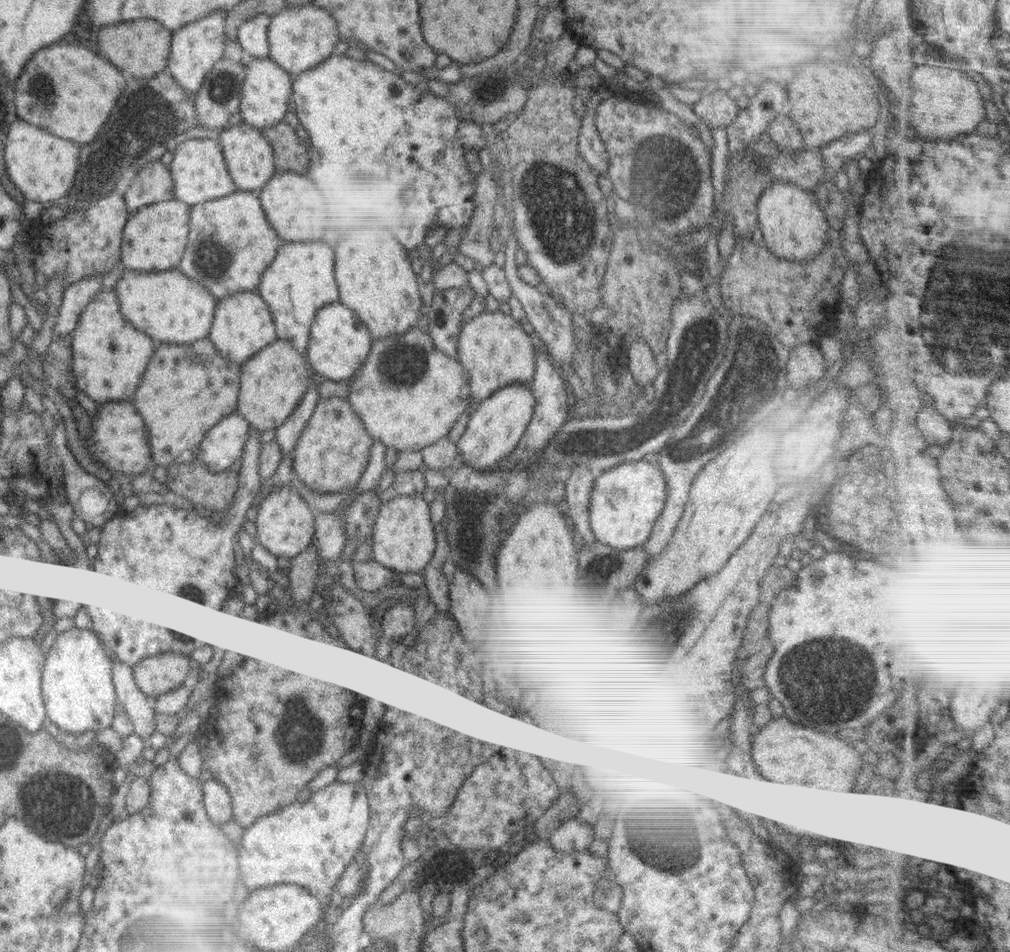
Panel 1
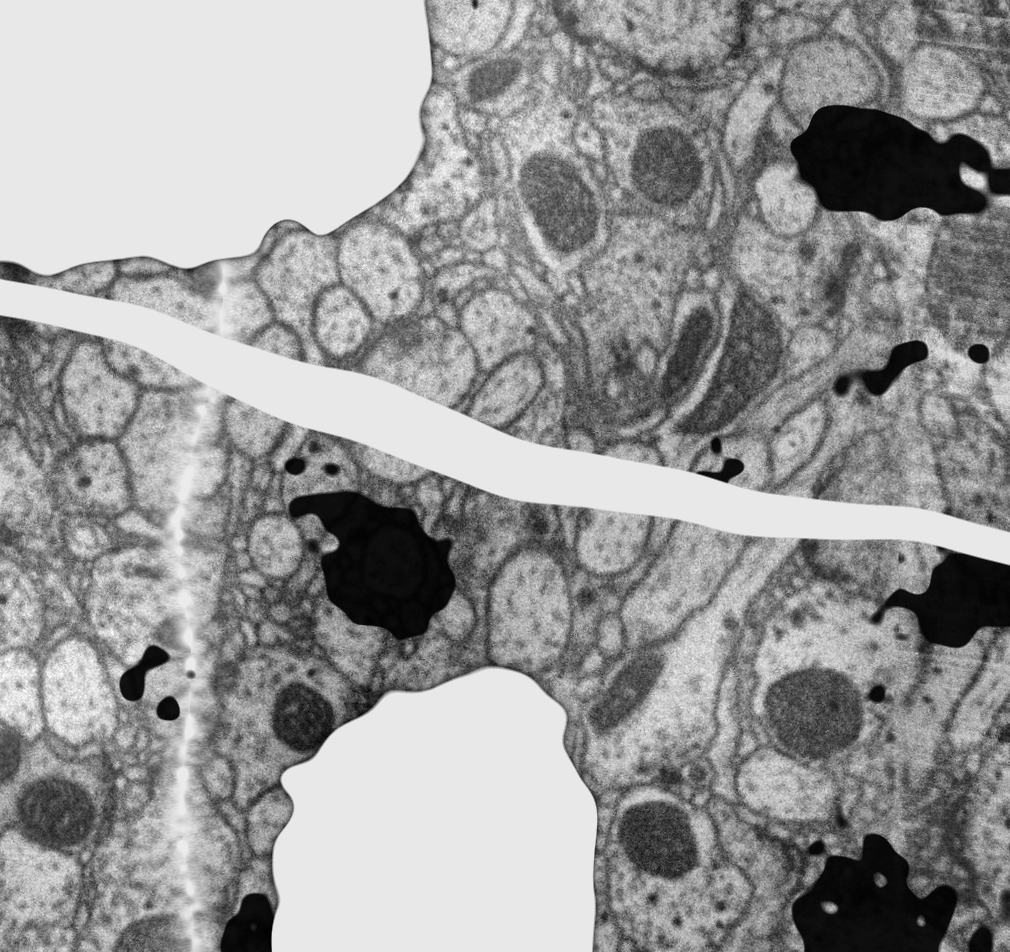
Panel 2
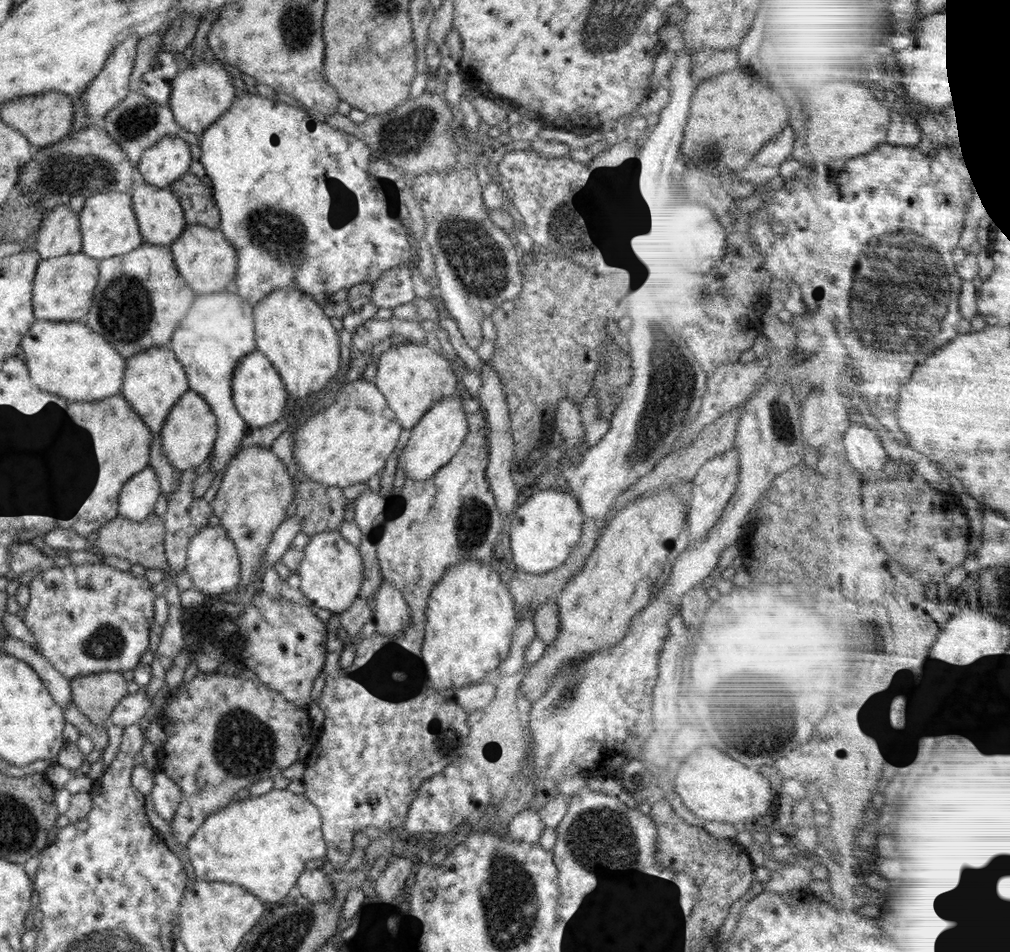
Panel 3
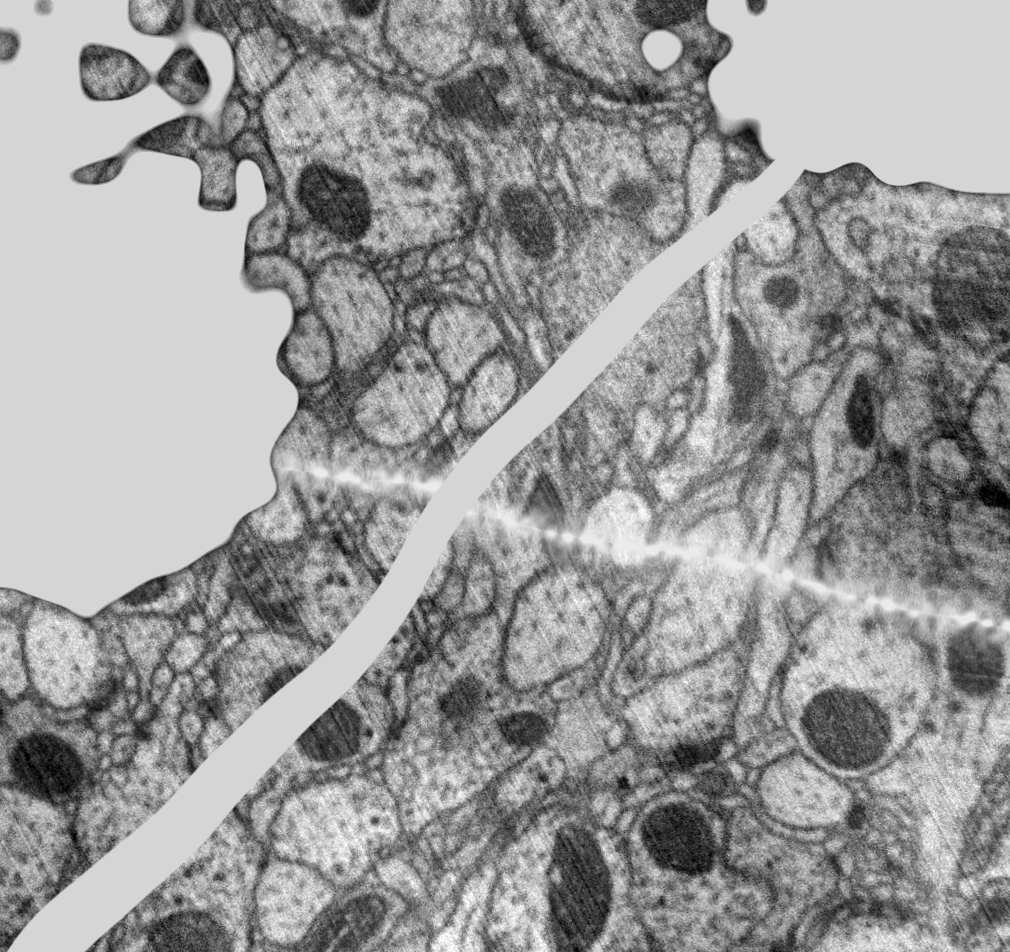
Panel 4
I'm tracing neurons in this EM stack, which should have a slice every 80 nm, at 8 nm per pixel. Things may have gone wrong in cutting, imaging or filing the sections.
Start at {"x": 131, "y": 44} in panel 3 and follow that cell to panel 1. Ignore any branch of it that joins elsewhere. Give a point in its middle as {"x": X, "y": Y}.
{"x": 193, "y": 49}

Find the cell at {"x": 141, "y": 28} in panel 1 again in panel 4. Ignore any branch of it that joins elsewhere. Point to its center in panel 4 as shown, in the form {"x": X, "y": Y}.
{"x": 108, "y": 78}

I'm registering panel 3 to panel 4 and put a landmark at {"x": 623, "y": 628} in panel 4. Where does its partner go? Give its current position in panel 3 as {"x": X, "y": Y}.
{"x": 529, "y": 630}

